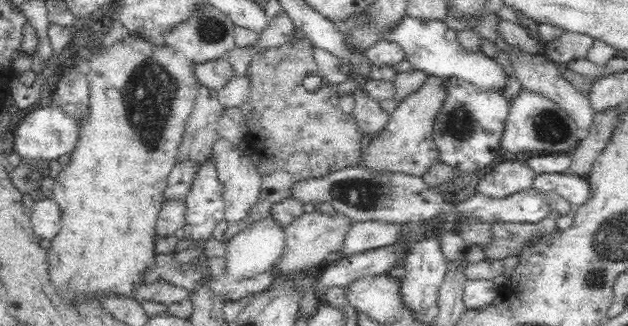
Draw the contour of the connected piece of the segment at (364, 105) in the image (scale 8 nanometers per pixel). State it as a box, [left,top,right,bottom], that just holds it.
[350,86,390,137]

